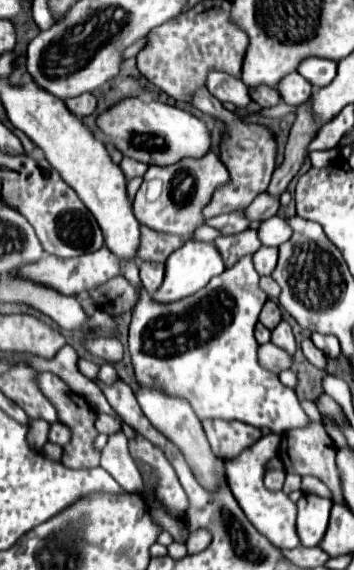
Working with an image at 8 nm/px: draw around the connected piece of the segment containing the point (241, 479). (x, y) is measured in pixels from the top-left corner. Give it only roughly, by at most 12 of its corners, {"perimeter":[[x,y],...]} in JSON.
{"perimeter":[[280,435],[226,463],[248,521],[278,549],[300,545],[296,503],[264,487]]}

